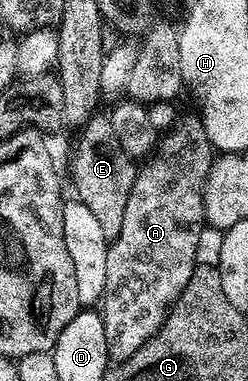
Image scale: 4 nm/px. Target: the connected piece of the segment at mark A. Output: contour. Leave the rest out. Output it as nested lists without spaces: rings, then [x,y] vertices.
[[[191,112],[159,139],[154,155],[137,173],[130,200],[126,200],[122,232],[109,241],[106,252],[102,315],[108,357],[113,363],[134,356],[158,333],[198,264],[198,236],[206,228],[204,182],[213,161],[214,149],[200,115]]]

